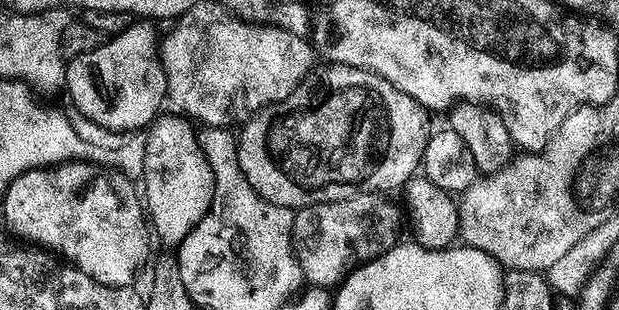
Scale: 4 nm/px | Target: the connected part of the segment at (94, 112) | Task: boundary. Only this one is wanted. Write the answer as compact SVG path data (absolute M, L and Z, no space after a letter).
M133 19L130 22L126 29L124 26L108 39L102 40L99 47L81 53L77 57L69 57L65 66L64 88L69 89L69 97L74 105L72 108L87 119L99 123L99 127L118 131L141 128L144 130L152 126L159 113L157 108L160 107L161 100L163 102L166 100L169 92L169 79L165 75L165 67L161 62L159 33L157 37L158 26L149 19Z

